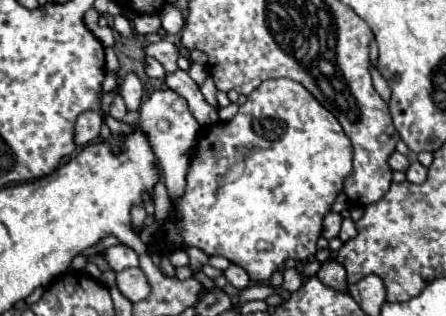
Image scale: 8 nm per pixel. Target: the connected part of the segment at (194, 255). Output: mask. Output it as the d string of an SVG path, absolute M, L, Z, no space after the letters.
M187 248L185 252L187 252L189 258L191 258L191 260L189 260L189 266L195 268L195 270L197 270L201 264L209 262L209 256L205 256L205 252L201 252L199 248Z

